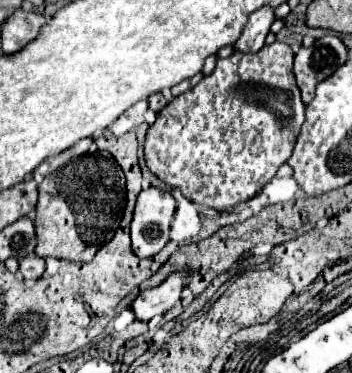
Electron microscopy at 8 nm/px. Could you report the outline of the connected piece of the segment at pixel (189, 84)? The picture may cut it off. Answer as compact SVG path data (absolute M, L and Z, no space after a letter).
M196 74L194 78L188 78L188 80L180 82L180 84L176 84L176 86L172 88L172 96L178 96L178 94L182 94L182 92L186 92L186 90L194 88L194 86L196 86L200 80L202 80L202 74Z

